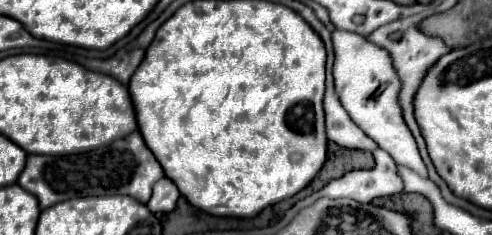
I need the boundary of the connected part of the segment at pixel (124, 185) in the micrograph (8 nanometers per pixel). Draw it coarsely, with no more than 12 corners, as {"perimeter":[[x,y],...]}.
{"perimeter":[[140,132],[86,154],[30,154],[40,208],[78,196],[148,202],[164,170]]}

